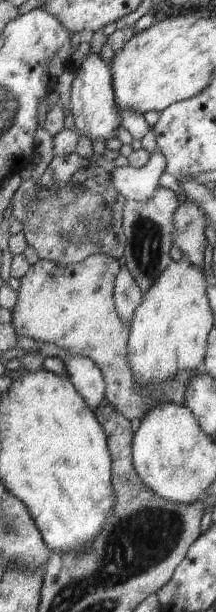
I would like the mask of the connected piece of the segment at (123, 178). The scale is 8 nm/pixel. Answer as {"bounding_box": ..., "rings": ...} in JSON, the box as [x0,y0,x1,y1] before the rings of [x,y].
{"bounding_box":[110,151,166,202],"rings":[[[156,151],[142,168],[115,167],[110,172],[111,182],[126,200],[149,202],[160,187],[160,178],[166,174],[165,171],[165,158],[160,151]]]}

